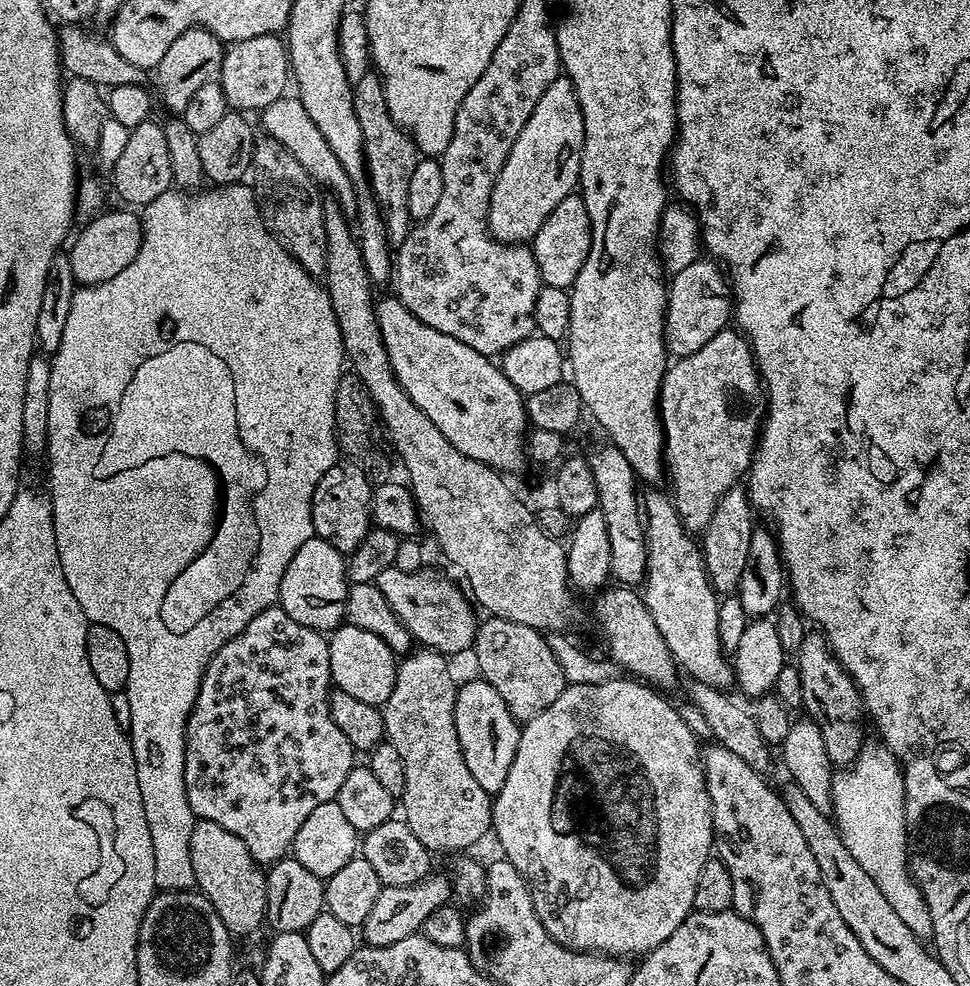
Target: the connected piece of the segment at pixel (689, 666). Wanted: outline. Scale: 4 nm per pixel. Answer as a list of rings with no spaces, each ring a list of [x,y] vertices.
[[[665,491],[664,493],[643,493],[642,519],[644,522],[644,541],[646,541],[646,550],[648,551],[642,595],[645,606],[650,610],[650,618],[654,618],[662,638],[666,638],[666,646],[672,657],[675,658],[681,673],[689,672],[689,677],[692,680],[706,682],[706,686],[711,688],[731,689],[734,684],[734,673],[729,657],[720,648],[720,639],[718,638],[720,600],[718,593],[712,588],[707,570],[704,568],[701,545],[684,527],[684,523],[676,512],[675,503]]]

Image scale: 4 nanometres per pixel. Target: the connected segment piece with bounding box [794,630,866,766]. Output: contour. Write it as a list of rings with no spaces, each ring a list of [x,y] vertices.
[[[812,630],[812,633],[801,642],[800,653],[794,659],[794,665],[801,674],[803,711],[807,719],[813,720],[818,730],[822,730],[826,754],[830,754],[833,765],[851,764],[866,743],[864,699],[852,680],[852,675],[841,666],[836,655],[828,647],[827,640],[816,630]]]

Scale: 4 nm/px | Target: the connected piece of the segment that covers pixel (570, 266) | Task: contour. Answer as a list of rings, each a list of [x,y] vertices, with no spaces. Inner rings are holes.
[[[573,194],[562,198],[562,202],[558,202],[558,206],[550,210],[550,218],[542,222],[542,230],[538,230],[538,234],[530,242],[532,253],[538,262],[541,285],[571,289],[590,254],[591,245],[592,223],[590,214],[586,214],[583,195]]]

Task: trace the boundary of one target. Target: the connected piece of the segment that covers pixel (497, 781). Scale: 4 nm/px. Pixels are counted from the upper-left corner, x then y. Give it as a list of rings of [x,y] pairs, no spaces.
[[[482,678],[468,680],[456,690],[454,718],[458,730],[458,742],[462,746],[462,758],[466,758],[466,766],[478,786],[490,794],[502,790],[502,782],[506,782],[506,774],[510,774],[510,766],[514,766],[514,754],[518,754],[521,725],[506,710],[506,702]]]

